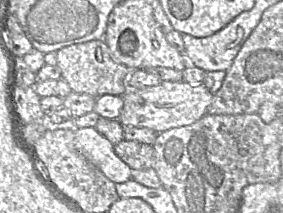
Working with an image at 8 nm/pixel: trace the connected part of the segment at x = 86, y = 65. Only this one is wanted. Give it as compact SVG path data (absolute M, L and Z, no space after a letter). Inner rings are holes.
M103 39L63 47L56 51L56 60L61 78L73 92L98 98L102 95L123 96L128 90L127 79L131 70L114 59Z

